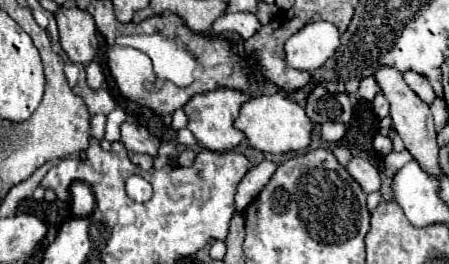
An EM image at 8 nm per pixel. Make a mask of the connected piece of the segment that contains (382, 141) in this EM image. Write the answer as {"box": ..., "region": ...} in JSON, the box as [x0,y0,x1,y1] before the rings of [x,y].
{"box":[373,136,393,156],"region":[[[377,136],[373,140],[373,146],[375,150],[381,154],[381,156],[387,156],[391,150],[393,150],[393,144],[391,144],[391,138],[389,136]]]}

